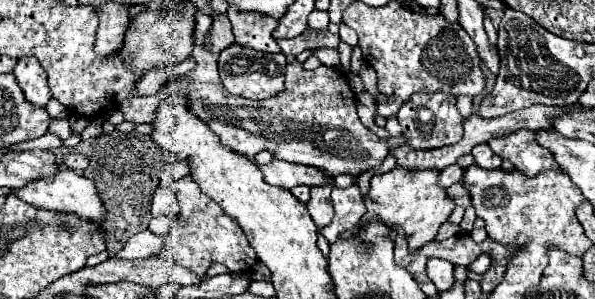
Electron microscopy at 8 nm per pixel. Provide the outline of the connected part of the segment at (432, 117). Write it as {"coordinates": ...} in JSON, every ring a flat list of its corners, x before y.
{"coordinates":[[420,92,414,94,396,114,402,134,406,138,406,144,414,150,430,150,430,148,440,148,448,144,456,144,462,138,462,118,456,110,456,98,444,92]]}

